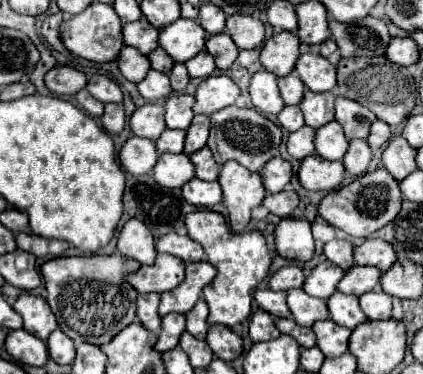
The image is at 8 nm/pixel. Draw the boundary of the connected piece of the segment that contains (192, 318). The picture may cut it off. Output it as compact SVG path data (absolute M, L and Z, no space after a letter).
M200 299L188 313L186 313L186 329L196 337L196 339L206 339L208 333L208 305L204 303L204 299Z

